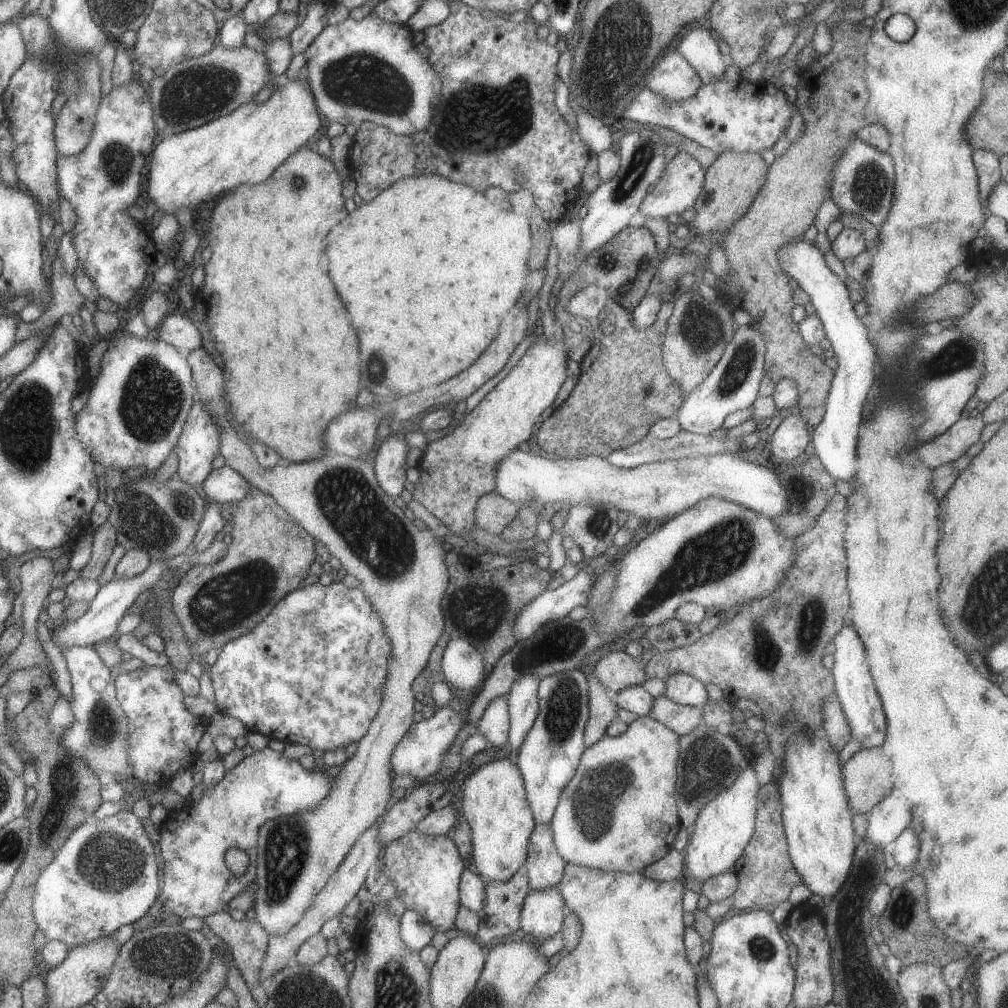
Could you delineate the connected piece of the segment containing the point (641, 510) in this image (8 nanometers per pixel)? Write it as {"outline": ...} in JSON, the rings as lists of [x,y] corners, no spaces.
{"outline":[[[514,449],[506,458],[503,458],[497,466],[495,474],[495,491],[498,492],[498,494],[501,494],[504,498],[507,498],[509,501],[514,502],[514,504],[517,504],[519,507],[522,507],[524,504],[528,504],[531,500],[534,500],[536,502],[539,501],[544,504],[547,502],[553,504],[554,502],[558,501],[564,505],[568,504],[571,506],[588,505],[590,508],[592,508],[594,505],[596,505],[597,507],[614,507],[617,508],[619,512],[621,510],[624,510],[624,512],[627,512],[628,515],[634,514],[636,517],[644,518],[644,520],[653,518],[654,520],[658,520],[658,518],[671,519],[677,514],[680,514],[681,512],[688,510],[690,507],[693,507],[697,502],[700,502],[701,499],[707,499],[708,497],[716,497],[719,499],[732,501],[736,504],[745,506],[750,510],[756,511],[757,513],[771,518],[774,518],[778,515],[785,515],[786,513],[791,512],[791,504],[788,502],[788,490],[786,490],[786,486],[782,484],[782,480],[780,480],[780,475],[776,466],[772,464],[760,464],[760,462],[754,464],[752,462],[742,460],[738,457],[738,455],[732,453],[718,453],[715,455],[699,456],[693,459],[682,460],[664,459],[663,461],[644,463],[629,469],[625,469],[618,468],[617,466],[614,466],[608,459],[596,455],[571,459],[550,459],[547,455],[544,454],[537,455],[533,452],[526,453],[520,449]]]}

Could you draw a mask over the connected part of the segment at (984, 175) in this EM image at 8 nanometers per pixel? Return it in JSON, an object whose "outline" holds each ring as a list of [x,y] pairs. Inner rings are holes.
{"outline":[[[973,149],[972,160],[979,176],[979,193],[983,202],[983,210],[985,215],[989,216],[987,196],[991,193],[992,187],[1003,178],[1000,156],[986,149]]]}

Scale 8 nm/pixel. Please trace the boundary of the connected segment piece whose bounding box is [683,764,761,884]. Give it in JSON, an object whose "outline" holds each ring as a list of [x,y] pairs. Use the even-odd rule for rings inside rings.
{"outline":[[[749,764],[738,771],[735,781],[727,789],[721,790],[718,798],[714,797],[704,804],[683,851],[685,876],[692,875],[703,884],[707,878],[734,870],[735,862],[745,853],[755,831],[760,787],[757,772]]]}

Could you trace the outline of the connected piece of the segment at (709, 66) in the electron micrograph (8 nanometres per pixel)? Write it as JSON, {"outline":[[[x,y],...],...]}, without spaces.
{"outline":[[[708,26],[687,28],[678,51],[696,69],[704,85],[724,81],[727,57],[720,53],[716,35]]]}

